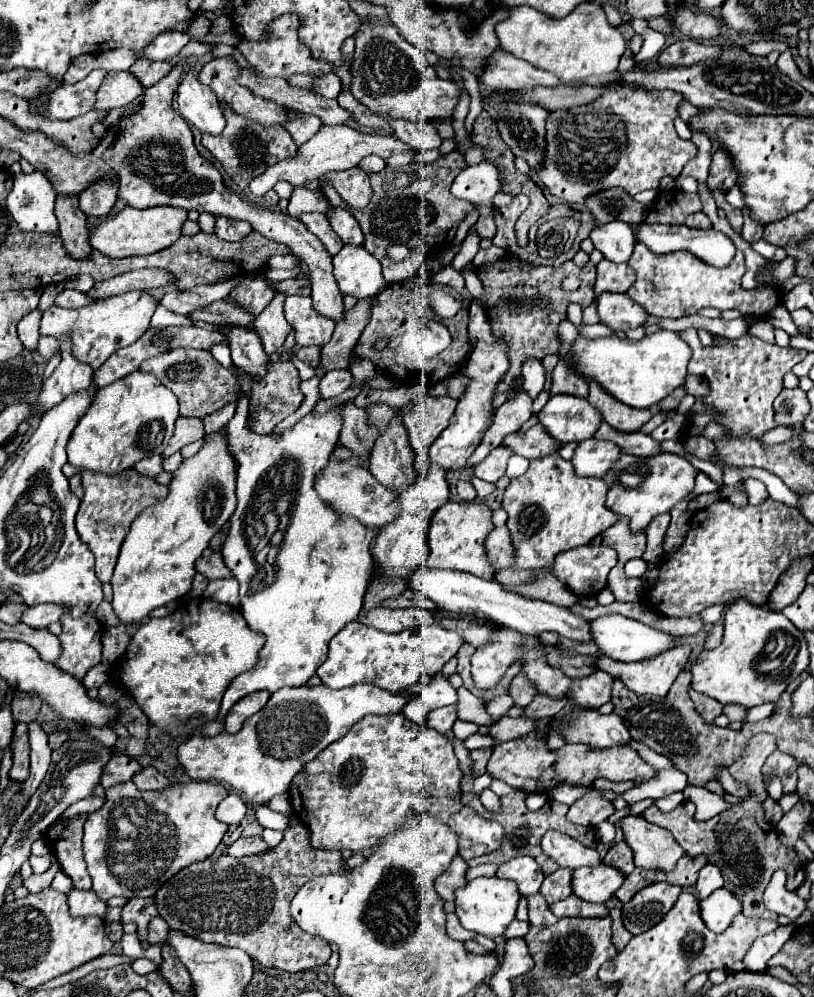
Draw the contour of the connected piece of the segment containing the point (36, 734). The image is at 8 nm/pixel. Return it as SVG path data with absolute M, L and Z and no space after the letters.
M30 722L28 726L30 726L30 776L16 794L18 796L26 794L30 798L30 796L34 796L36 788L40 786L40 782L50 766L52 750L48 748L48 734L42 730L42 726L38 722Z

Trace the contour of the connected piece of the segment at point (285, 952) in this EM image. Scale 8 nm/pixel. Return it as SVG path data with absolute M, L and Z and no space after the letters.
M292 814L288 828L284 830L284 840L276 848L270 848L262 856L244 856L244 858L222 856L222 866L218 866L216 860L212 858L194 862L188 868L180 870L176 876L172 876L172 880L164 882L160 892L156 892L154 896L154 902L158 914L168 922L170 928L182 930L192 938L198 938L202 942L214 942L220 946L240 948L252 960L258 960L262 966L274 966L286 972L312 970L316 966L326 964L332 950L324 938L306 934L298 926L290 926L290 918L292 918L290 900L308 880L330 872L342 872L342 854L336 850L312 848L308 828L304 828L302 820L296 814Z

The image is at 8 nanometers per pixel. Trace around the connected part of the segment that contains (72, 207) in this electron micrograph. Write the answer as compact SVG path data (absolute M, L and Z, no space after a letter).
M58 196L56 200L56 218L60 222L60 236L64 240L64 248L72 258L90 256L88 232L86 232L86 216L78 208L78 196Z

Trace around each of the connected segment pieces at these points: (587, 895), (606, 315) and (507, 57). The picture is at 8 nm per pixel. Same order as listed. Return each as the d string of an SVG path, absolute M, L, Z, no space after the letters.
M600 862L596 868L576 868L572 880L572 892L588 902L608 902L622 886L624 874L616 868Z
M602 292L596 298L596 312L600 316L600 322L612 330L638 328L646 320L646 310L626 294Z
M498 48L488 58L488 66L480 68L478 74L482 84L488 84L488 88L496 90L514 90L514 88L530 88L530 86L558 86L560 80L544 72L536 66L532 66L526 60L520 60L506 50Z

